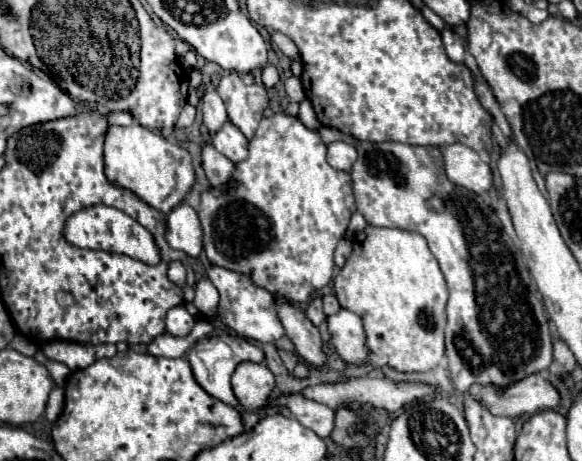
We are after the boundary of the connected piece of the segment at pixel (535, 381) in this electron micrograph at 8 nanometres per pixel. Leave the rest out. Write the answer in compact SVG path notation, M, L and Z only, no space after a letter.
M541 374L525 376L523 380L511 382L503 388L493 382L473 384L469 392L493 416L517 418L521 414L533 414L541 408L553 408L559 404L559 392Z

